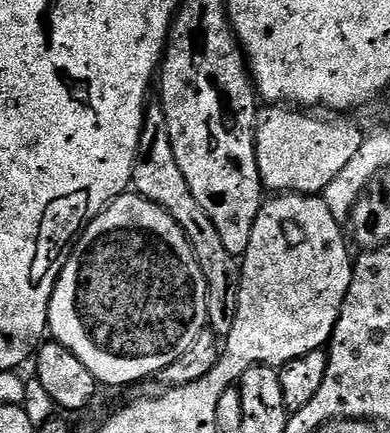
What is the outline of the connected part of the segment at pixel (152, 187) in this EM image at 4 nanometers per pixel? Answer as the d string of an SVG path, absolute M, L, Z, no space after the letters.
M151 103L143 110L141 139L135 156L130 188L140 197L157 203L157 207L165 210L175 220L177 227L181 227L195 256L205 263L203 278L207 284L207 325L215 332L216 337L227 338L229 331L233 331L233 319L237 319L239 288L243 278L241 261L240 258L229 255L221 235L217 235L217 227L213 227L213 219L205 215L205 207L201 207L193 191L189 191L189 183L185 183L185 175L181 175L181 167L177 167L177 155L173 155L169 123L165 123L162 104Z

